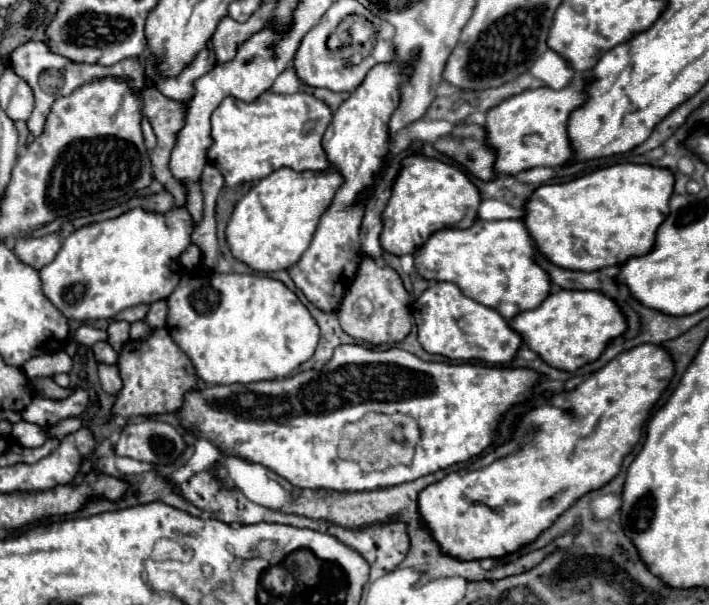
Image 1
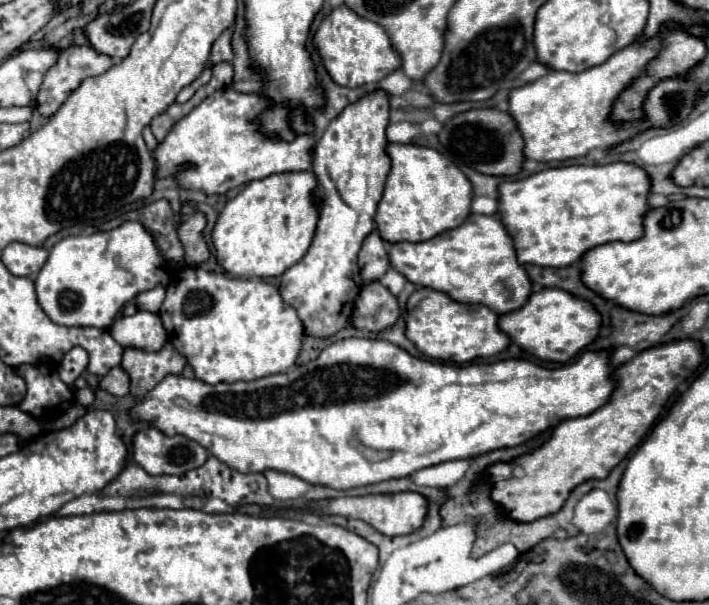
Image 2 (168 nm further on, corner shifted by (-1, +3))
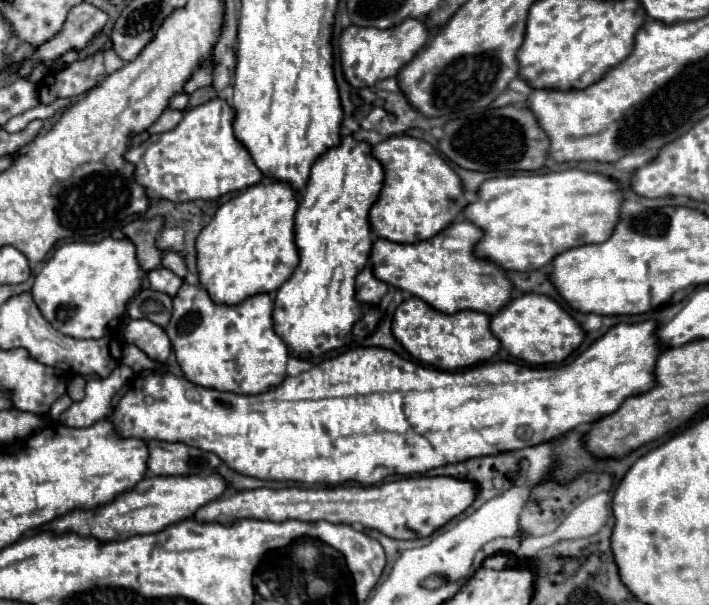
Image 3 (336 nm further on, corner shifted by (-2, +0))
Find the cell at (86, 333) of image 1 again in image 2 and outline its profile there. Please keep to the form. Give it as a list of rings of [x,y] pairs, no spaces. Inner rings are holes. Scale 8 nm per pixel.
[[[138,311],[132,317],[118,317],[108,333],[122,347],[136,347],[142,351],[158,351],[168,341],[160,317],[148,311]]]

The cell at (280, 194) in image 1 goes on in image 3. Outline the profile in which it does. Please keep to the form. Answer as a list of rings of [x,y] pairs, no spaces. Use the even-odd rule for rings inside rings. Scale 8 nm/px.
[[[261,182],[247,192],[231,198],[215,212],[213,220],[201,230],[195,242],[197,250],[197,272],[201,288],[211,292],[211,300],[215,304],[241,304],[247,296],[255,296],[255,292],[273,292],[277,290],[297,268],[299,254],[293,238],[293,216],[297,210],[297,198],[289,184],[283,182]]]

